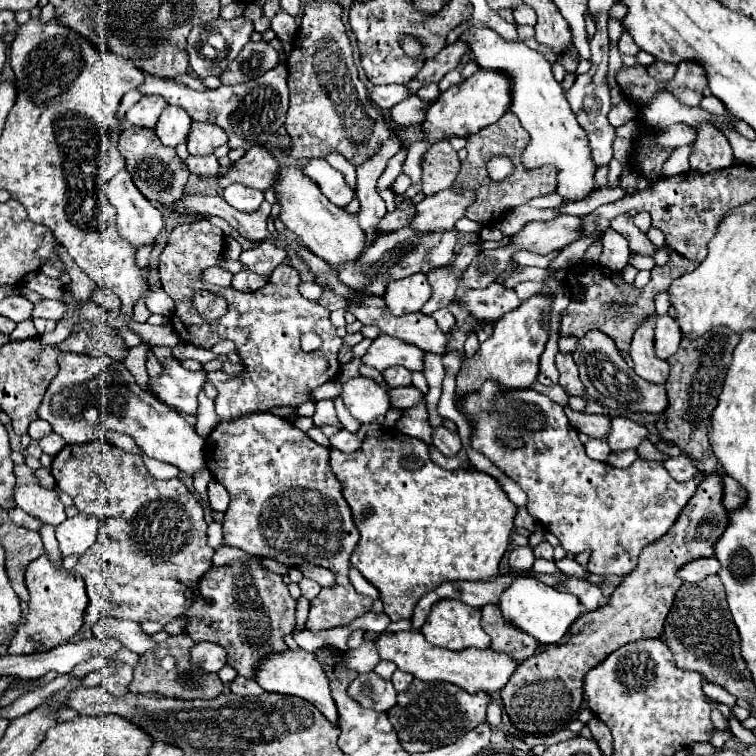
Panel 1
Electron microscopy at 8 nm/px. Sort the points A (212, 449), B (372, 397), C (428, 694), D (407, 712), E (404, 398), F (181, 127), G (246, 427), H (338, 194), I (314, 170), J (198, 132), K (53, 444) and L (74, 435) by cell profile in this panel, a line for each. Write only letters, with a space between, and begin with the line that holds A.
A G
B
C D
E
F
H I
J
K
L

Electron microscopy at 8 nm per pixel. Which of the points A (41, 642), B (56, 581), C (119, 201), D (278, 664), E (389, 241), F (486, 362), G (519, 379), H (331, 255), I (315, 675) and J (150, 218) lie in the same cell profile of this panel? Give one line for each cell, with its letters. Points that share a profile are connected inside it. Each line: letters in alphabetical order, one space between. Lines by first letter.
A B
C J
D I
E
F G
H

